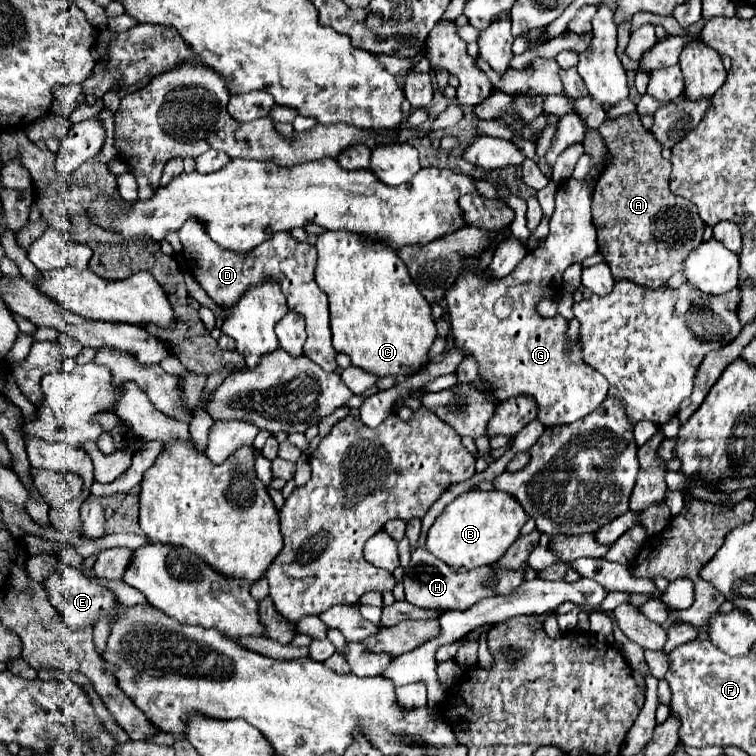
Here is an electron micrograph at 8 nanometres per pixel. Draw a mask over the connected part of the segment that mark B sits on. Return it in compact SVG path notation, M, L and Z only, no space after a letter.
M470 490L470 492L460 494L454 502L450 502L444 508L444 512L436 518L436 522L428 530L426 550L454 568L458 568L458 566L474 568L476 564L494 564L502 558L502 554L510 548L510 544L520 536L520 528L526 524L526 520L528 520L528 514L522 510L522 504L518 504L518 500L514 496L510 496L508 492Z

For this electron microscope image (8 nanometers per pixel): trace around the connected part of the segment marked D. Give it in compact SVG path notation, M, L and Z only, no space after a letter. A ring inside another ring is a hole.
M198 218L186 220L186 224L178 230L178 234L182 242L182 256L186 260L186 268L208 292L208 296L222 308L234 304L234 300L238 300L238 296L242 296L246 288L260 284L266 278L276 280L282 286L282 294L288 300L288 308L306 318L308 338L304 344L304 354L310 356L310 360L314 360L318 366L326 368L326 372L336 370L336 360L334 360L336 350L330 338L328 296L326 292L320 290L320 286L314 280L316 258L318 258L316 246L310 246L308 242L298 242L288 230L284 230L250 252L230 252L214 244L214 240L210 240L206 226Z

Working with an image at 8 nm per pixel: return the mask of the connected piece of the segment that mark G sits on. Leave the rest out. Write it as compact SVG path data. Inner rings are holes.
M610 154L600 158L598 174L590 182L570 178L558 186L548 238L540 242L536 250L528 252L514 272L506 278L494 278L488 276L486 270L482 272L478 256L466 256L462 258L464 270L444 296L456 346L478 360L480 376L492 384L498 400L530 394L538 402L538 420L544 426L572 424L594 412L608 396L604 376L584 362L580 340L568 350L568 320L562 316L542 318L536 312L536 304L560 292L562 274L570 264L582 262L596 252L596 228L590 216L590 202L594 186L610 160Z

